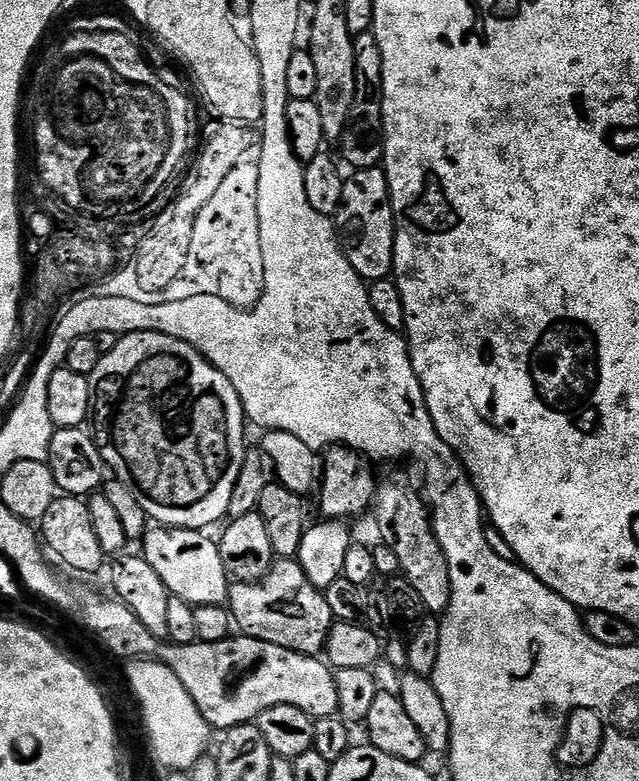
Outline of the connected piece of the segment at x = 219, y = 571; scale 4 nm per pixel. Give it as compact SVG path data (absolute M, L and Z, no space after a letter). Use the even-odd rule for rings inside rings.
M152 526L144 533L142 541L142 555L150 566L154 566L154 574L162 578L171 595L193 606L228 603L230 577L222 562L219 543L208 535L207 531L198 528Z

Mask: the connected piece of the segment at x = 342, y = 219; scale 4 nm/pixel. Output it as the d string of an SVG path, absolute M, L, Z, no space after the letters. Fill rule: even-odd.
M383 167L357 168L345 179L342 202L334 217L336 235L345 258L365 282L387 280L393 275L396 215Z

